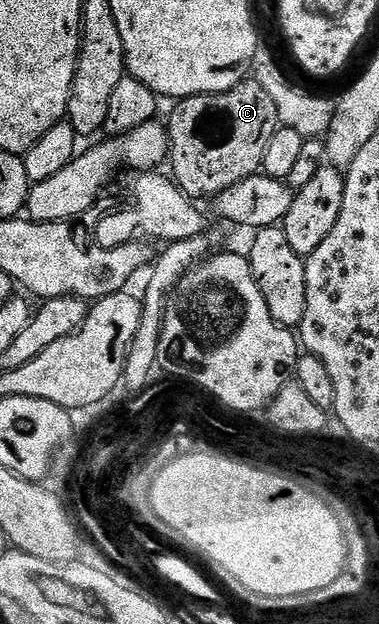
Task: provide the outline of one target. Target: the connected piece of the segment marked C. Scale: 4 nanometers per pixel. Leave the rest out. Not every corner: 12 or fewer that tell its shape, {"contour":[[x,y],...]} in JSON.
{"contour":[[253,78],[187,96],[168,129],[171,179],[215,198],[263,169],[281,127]]}

